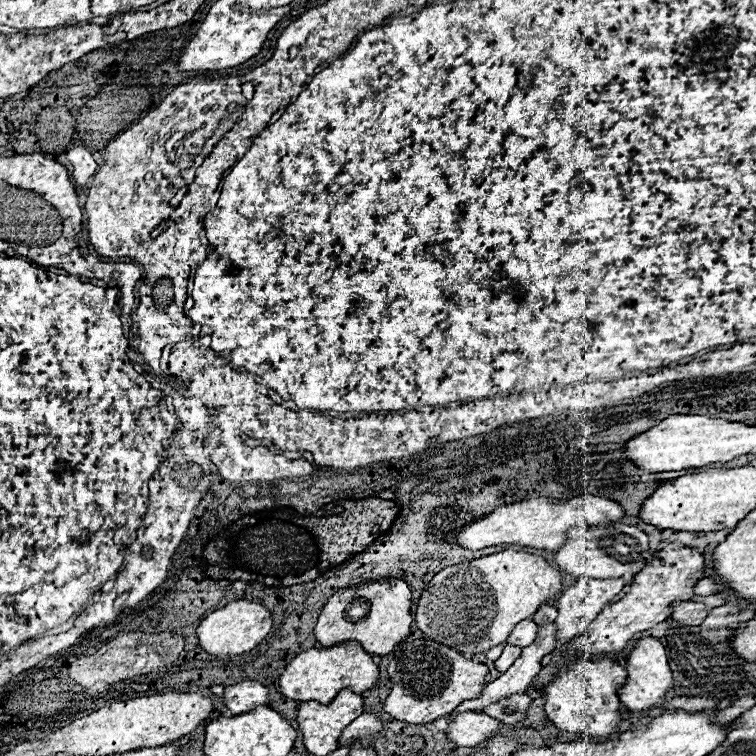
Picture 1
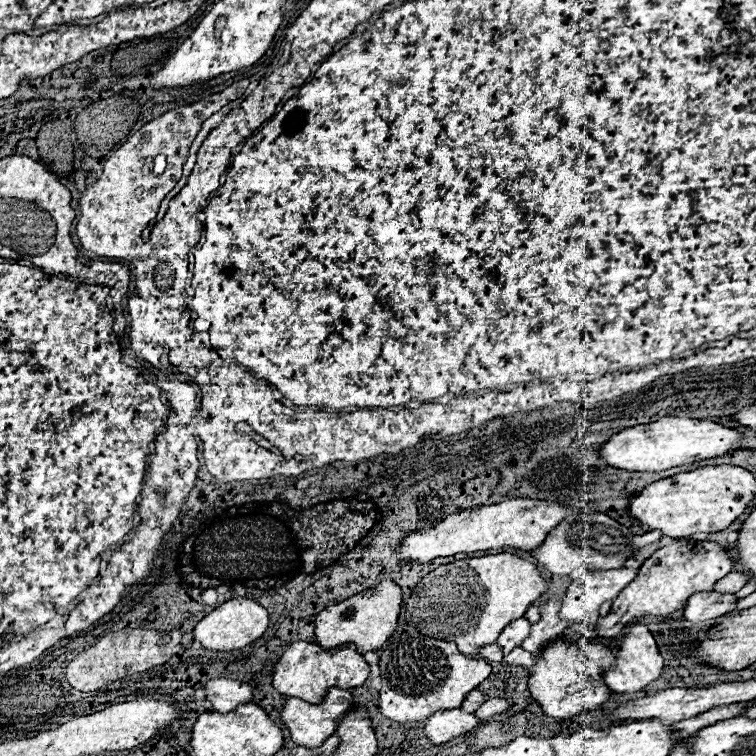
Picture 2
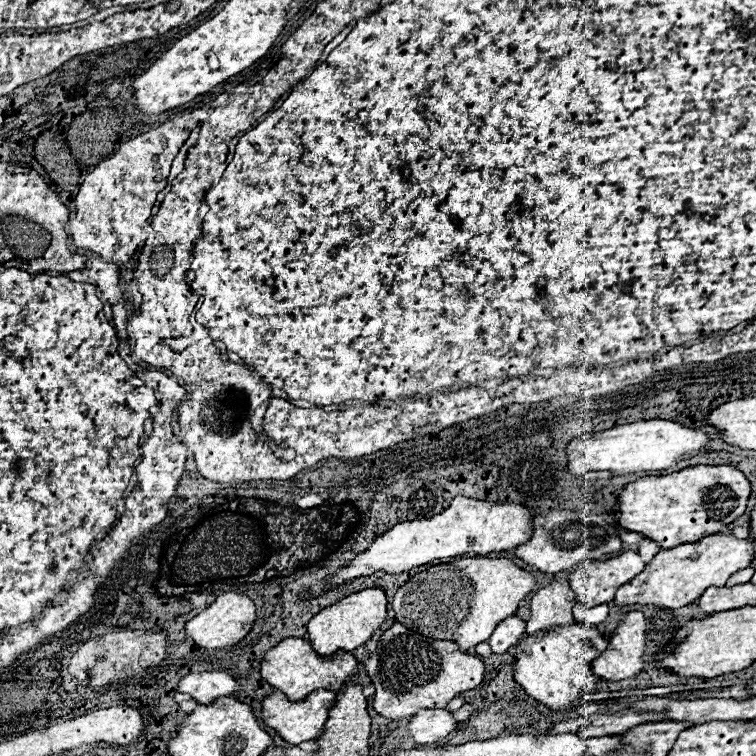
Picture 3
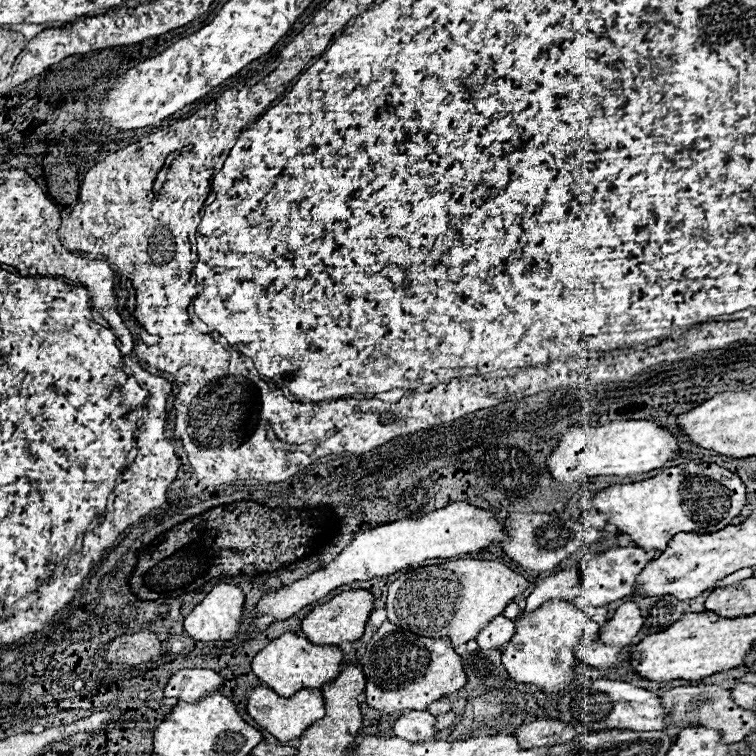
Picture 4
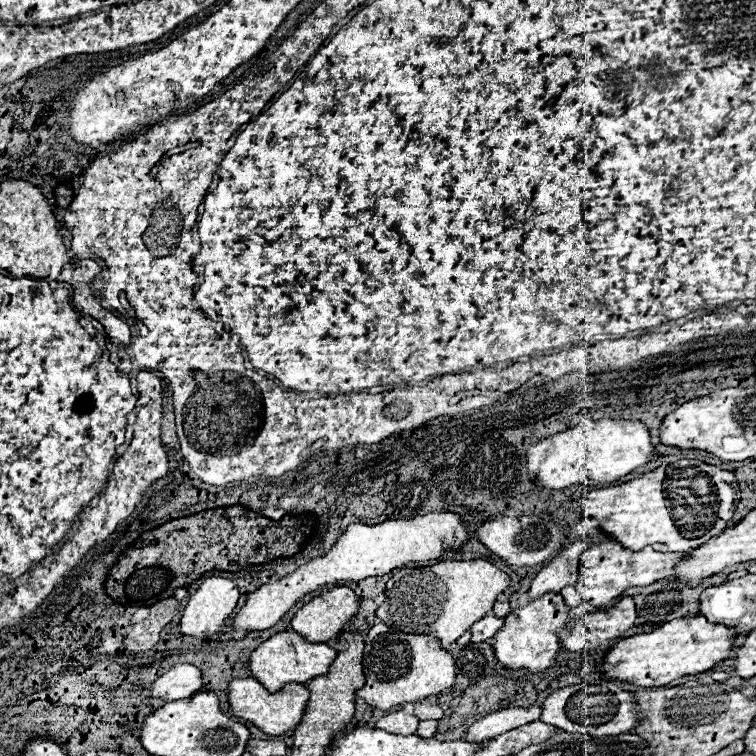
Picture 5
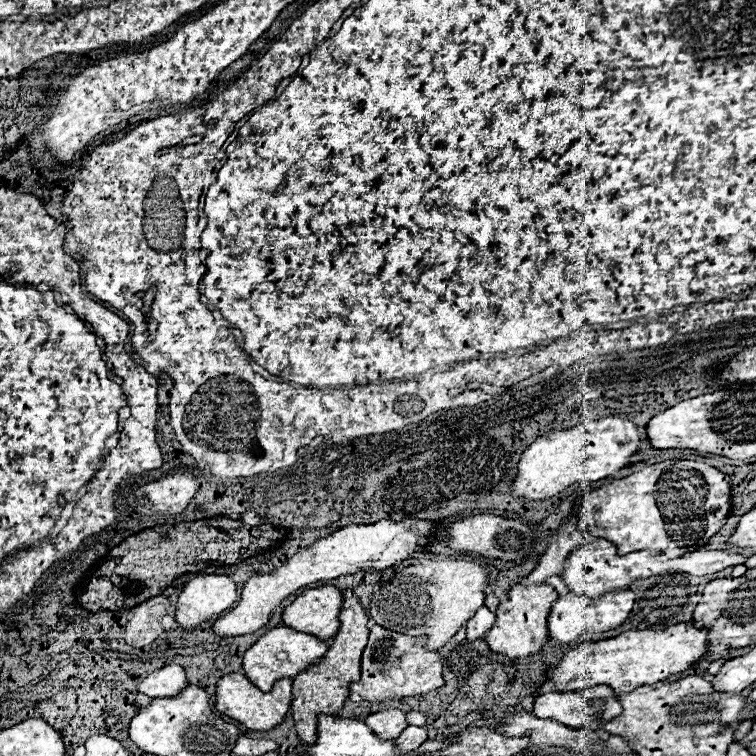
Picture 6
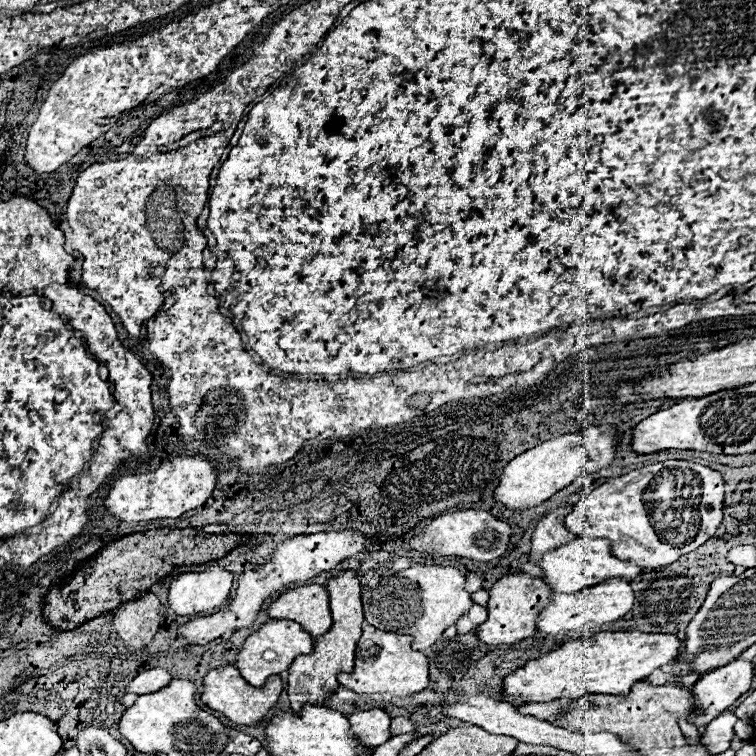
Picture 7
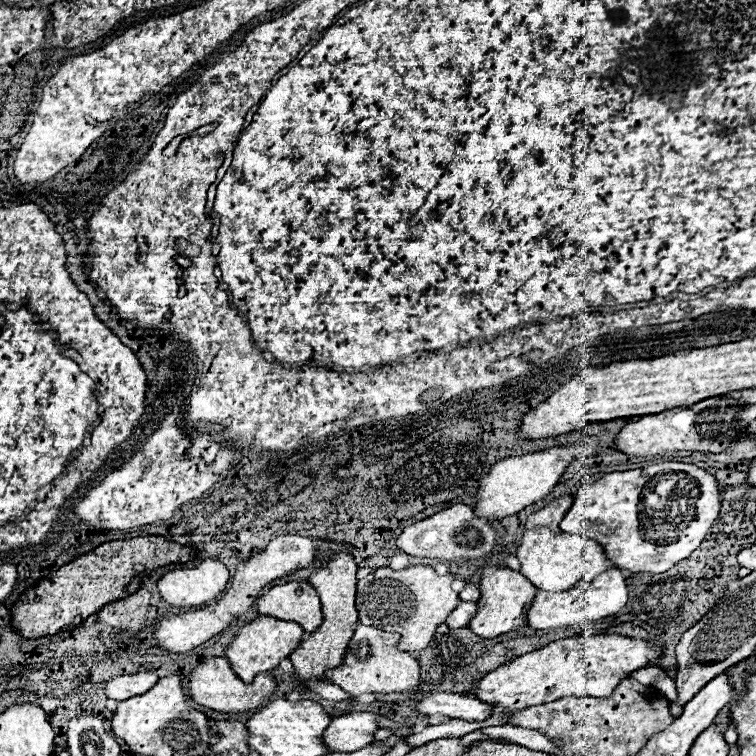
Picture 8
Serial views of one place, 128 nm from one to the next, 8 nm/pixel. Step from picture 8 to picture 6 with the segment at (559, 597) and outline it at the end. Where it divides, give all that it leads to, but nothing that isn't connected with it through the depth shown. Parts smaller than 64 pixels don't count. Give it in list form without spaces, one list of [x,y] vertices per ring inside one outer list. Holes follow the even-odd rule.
[[[628,588],[608,592],[600,598],[586,598],[586,596],[576,596],[576,594],[566,594],[552,604],[552,610],[548,614],[548,632],[550,638],[560,640],[560,642],[572,642],[578,640],[580,634],[584,632],[606,632],[612,628],[618,628],[630,614],[634,604],[634,592]]]

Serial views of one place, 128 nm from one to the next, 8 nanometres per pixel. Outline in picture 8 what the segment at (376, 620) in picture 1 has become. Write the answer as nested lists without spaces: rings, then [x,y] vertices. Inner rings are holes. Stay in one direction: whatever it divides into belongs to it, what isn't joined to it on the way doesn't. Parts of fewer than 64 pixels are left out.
[[[286,582],[272,586],[258,600],[258,612],[300,624],[306,632],[314,632],[322,622],[320,598],[306,582]]]

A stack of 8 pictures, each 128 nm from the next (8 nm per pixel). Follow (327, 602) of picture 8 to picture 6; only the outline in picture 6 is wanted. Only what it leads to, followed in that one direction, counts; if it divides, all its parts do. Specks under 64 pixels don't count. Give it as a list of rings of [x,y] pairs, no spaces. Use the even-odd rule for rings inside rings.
[[[342,590],[342,596],[344,596],[344,602],[342,602],[342,608],[338,614],[340,630],[332,638],[328,652],[314,666],[308,666],[296,678],[292,678],[292,688],[294,688],[292,690],[292,694],[294,694],[292,714],[294,714],[294,722],[296,722],[298,736],[302,740],[302,746],[310,746],[316,740],[318,714],[336,716],[350,694],[348,684],[360,680],[360,656],[362,656],[366,638],[368,638],[368,628],[366,628],[368,616],[354,592]]]

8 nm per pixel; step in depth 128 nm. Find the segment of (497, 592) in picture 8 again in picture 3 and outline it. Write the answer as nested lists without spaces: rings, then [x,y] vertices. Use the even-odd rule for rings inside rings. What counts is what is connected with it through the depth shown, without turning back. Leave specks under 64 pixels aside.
[[[584,622],[568,626],[550,626],[532,636],[524,636],[514,654],[514,680],[538,702],[560,710],[584,694],[596,692],[598,678],[592,672],[592,660],[608,646],[596,630]]]

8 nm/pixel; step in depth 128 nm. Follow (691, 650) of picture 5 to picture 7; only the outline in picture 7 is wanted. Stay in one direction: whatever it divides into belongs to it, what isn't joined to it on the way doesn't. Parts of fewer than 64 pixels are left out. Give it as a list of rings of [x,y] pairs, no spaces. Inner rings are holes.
[[[598,632],[598,634],[590,636],[590,638],[578,638],[578,640],[566,642],[566,644],[562,644],[562,646],[558,646],[556,650],[550,650],[550,652],[548,652],[548,654],[544,654],[542,658],[532,660],[532,662],[528,662],[528,664],[524,664],[524,666],[522,666],[522,668],[518,668],[516,672],[510,672],[510,674],[504,678],[504,682],[502,682],[502,698],[504,698],[504,700],[508,700],[508,702],[518,702],[518,700],[522,700],[522,704],[528,704],[528,702],[552,702],[554,698],[572,700],[572,698],[580,698],[580,696],[584,696],[584,694],[628,694],[628,690],[630,690],[630,688],[632,688],[636,682],[644,680],[644,678],[646,678],[646,676],[650,676],[654,670],[662,668],[664,664],[672,664],[672,662],[678,658],[680,648],[682,648],[682,642],[680,642],[680,640],[678,640],[674,634],[644,634],[644,632]]]

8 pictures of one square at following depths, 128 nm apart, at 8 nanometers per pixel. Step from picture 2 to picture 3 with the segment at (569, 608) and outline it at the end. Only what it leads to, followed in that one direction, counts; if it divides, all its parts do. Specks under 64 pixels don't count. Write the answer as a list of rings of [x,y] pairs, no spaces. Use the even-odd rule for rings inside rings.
[[[624,550],[616,558],[610,560],[584,560],[572,574],[570,574],[570,586],[576,592],[576,600],[584,606],[598,606],[608,604],[616,598],[616,590],[624,584],[628,584],[636,574],[644,570],[644,560],[634,550]]]

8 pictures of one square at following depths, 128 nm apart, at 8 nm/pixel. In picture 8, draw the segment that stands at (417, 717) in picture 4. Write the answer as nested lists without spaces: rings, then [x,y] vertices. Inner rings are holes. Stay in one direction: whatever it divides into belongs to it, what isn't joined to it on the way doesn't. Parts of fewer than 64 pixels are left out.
[[[350,712],[344,716],[334,716],[322,736],[324,746],[330,752],[352,752],[364,748],[364,744],[374,742],[376,716],[370,712]]]

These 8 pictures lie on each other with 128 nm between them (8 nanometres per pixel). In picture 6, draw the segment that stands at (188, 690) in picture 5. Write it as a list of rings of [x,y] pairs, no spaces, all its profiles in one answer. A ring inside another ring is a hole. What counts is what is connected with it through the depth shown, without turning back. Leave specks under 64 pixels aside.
[[[168,664],[148,674],[138,684],[138,692],[150,698],[166,698],[166,696],[176,696],[180,690],[184,690],[184,686],[188,686],[184,668],[178,664]]]

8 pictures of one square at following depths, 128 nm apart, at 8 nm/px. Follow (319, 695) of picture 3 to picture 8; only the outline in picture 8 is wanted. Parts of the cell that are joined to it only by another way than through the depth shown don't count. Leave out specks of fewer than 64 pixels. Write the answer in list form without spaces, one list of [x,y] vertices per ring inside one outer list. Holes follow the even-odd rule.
[[[208,658],[204,662],[200,662],[192,672],[190,672],[190,682],[188,682],[188,696],[212,710],[218,712],[244,712],[244,710],[254,710],[262,704],[266,704],[268,696],[276,690],[276,680],[272,678],[272,674],[262,672],[256,674],[252,684],[244,684],[236,678],[236,674],[232,672],[230,664],[226,658]]]

